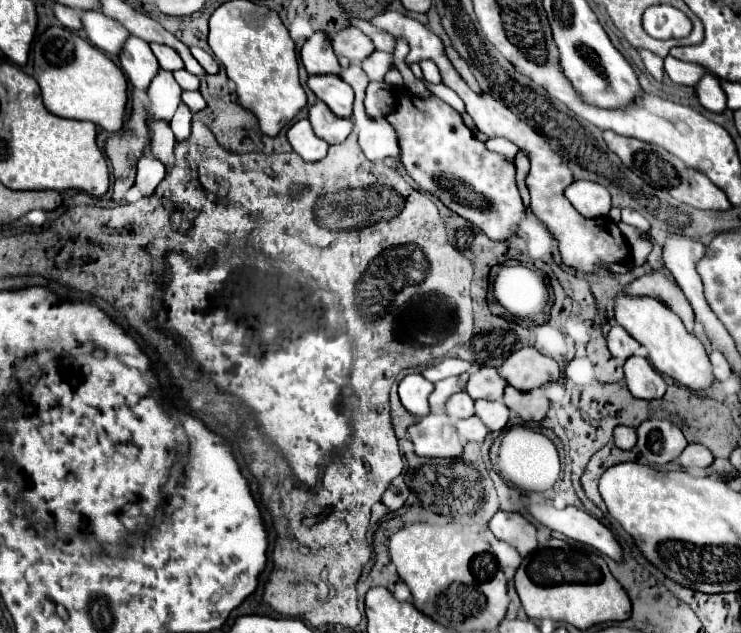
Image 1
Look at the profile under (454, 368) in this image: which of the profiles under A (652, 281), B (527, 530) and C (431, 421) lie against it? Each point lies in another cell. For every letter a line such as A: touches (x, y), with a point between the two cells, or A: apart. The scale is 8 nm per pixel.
A: apart
B: apart
C: apart

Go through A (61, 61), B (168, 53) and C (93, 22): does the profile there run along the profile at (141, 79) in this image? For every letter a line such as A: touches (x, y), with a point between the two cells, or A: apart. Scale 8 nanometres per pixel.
A: touches (122, 70)
B: touches (154, 55)
C: touches (122, 47)

